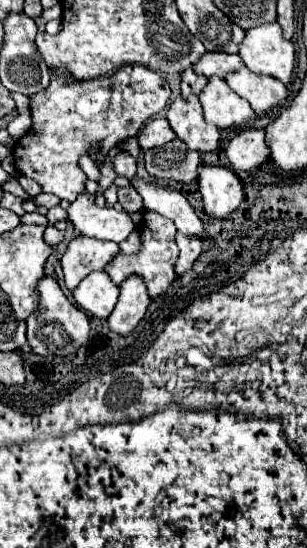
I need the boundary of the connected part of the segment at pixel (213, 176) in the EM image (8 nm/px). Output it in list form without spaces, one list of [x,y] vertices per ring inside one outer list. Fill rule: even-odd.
[[[202,165],[198,169],[198,185],[204,197],[204,211],[214,219],[230,217],[244,201],[242,181],[226,167]]]

